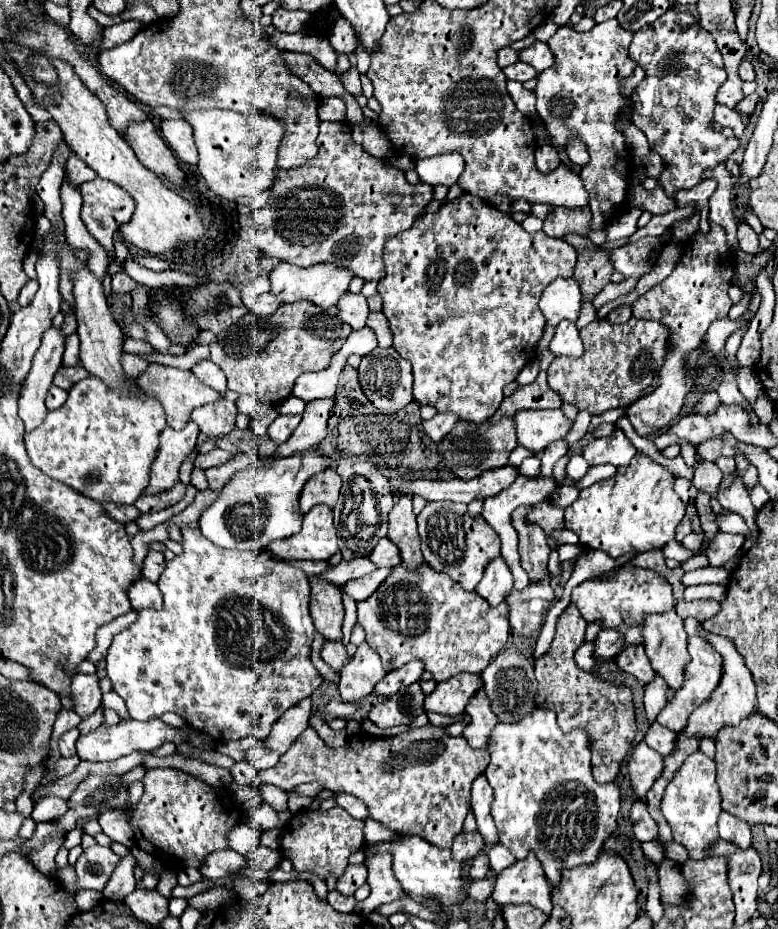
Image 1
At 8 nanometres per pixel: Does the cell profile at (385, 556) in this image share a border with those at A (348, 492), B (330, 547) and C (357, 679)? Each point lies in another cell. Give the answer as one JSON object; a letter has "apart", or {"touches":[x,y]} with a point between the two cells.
{"A":{"touches":[376,545]},"B":"apart","C":"apart"}

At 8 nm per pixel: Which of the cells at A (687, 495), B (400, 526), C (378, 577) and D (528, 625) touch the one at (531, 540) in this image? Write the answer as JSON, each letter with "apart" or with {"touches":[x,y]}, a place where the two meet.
{"A":"apart","B":"apart","C":"apart","D":{"touches":[539,580]}}

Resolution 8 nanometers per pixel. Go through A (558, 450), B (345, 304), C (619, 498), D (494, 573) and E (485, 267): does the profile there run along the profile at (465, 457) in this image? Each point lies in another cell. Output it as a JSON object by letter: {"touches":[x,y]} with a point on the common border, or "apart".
{"A":"apart","B":"apart","C":"apart","D":"apart","E":{"touches":[474,421]}}

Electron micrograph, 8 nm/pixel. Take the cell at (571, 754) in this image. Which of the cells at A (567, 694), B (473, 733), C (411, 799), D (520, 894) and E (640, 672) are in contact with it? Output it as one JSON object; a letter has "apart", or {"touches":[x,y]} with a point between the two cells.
{"A":{"touches":[587,737]},"B":{"touches":[489,735]},"C":{"touches":[488,761]},"D":{"touches":[539,861]},"E":"apart"}

